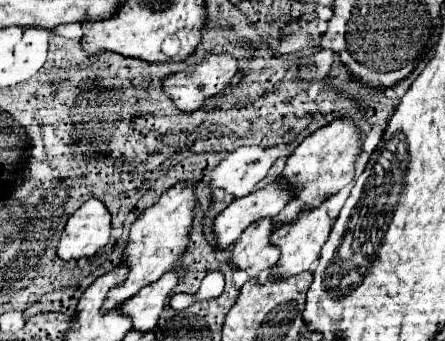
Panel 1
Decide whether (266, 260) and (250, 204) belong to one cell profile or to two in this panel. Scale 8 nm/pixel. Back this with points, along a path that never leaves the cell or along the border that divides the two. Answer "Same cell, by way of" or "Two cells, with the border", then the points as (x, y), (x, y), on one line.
Two cells, with the border (233, 246), (233, 243), (237, 241), (241, 233), (249, 225), (261, 219), (272, 218)

